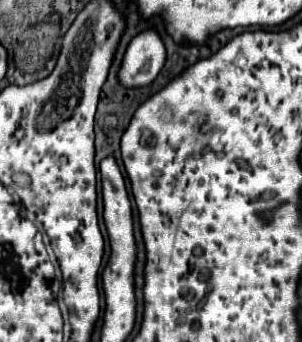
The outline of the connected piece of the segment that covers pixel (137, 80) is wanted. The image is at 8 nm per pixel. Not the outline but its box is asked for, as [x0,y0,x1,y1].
[118,29,166,89]

